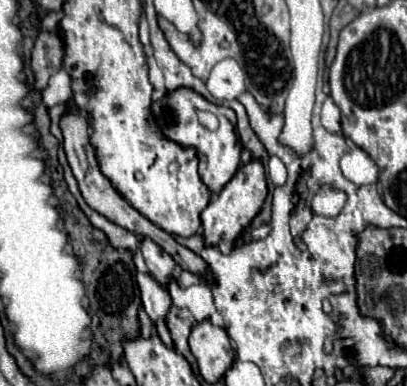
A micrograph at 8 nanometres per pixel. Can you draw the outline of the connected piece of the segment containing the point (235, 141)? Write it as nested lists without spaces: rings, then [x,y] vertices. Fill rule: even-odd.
[[[171,91],[163,101],[153,101],[153,115],[159,119],[159,127],[165,137],[185,145],[185,147],[195,147],[197,157],[199,157],[199,175],[207,189],[211,193],[221,193],[221,189],[233,179],[233,175],[239,169],[239,157],[241,157],[241,141],[237,137],[235,125],[229,119],[231,109],[209,103],[207,99],[201,99],[201,95],[193,95],[193,91]],[[197,111],[211,111],[219,119],[219,127],[215,131],[205,129],[199,119]]]

